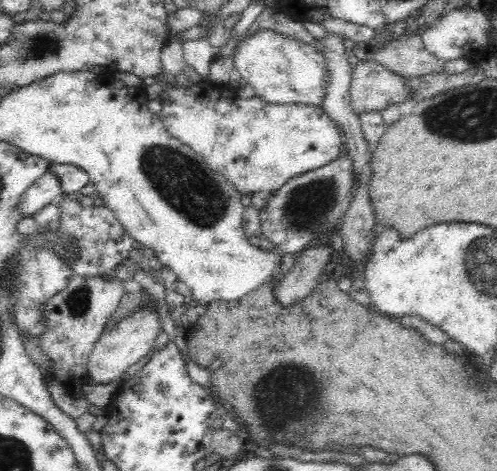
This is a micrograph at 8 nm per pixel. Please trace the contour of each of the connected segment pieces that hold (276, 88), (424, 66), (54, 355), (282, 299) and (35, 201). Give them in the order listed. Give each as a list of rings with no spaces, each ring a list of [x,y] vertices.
[[[260,28],[246,35],[246,40],[235,47],[232,54],[235,75],[256,91],[256,96],[267,104],[302,104],[321,107],[326,95],[326,57],[315,47],[301,40],[294,40],[272,29]]]
[[[402,35],[368,57],[405,79],[445,72],[445,62],[426,50],[421,36]]]
[[[73,272],[68,284],[49,298],[43,316],[45,320],[45,331],[39,338],[40,348],[46,356],[52,360],[52,368],[42,370],[43,381],[50,393],[55,405],[70,418],[80,418],[89,401],[82,393],[82,386],[86,383],[86,365],[98,338],[106,332],[105,326],[114,314],[120,298],[125,293],[121,280],[105,276],[80,276]]]
[[[314,244],[299,253],[292,268],[278,279],[274,296],[280,306],[304,300],[318,286],[332,249]]]
[[[47,170],[23,192],[17,204],[19,213],[24,217],[33,216],[42,207],[55,202],[61,193],[61,186],[56,175]]]

